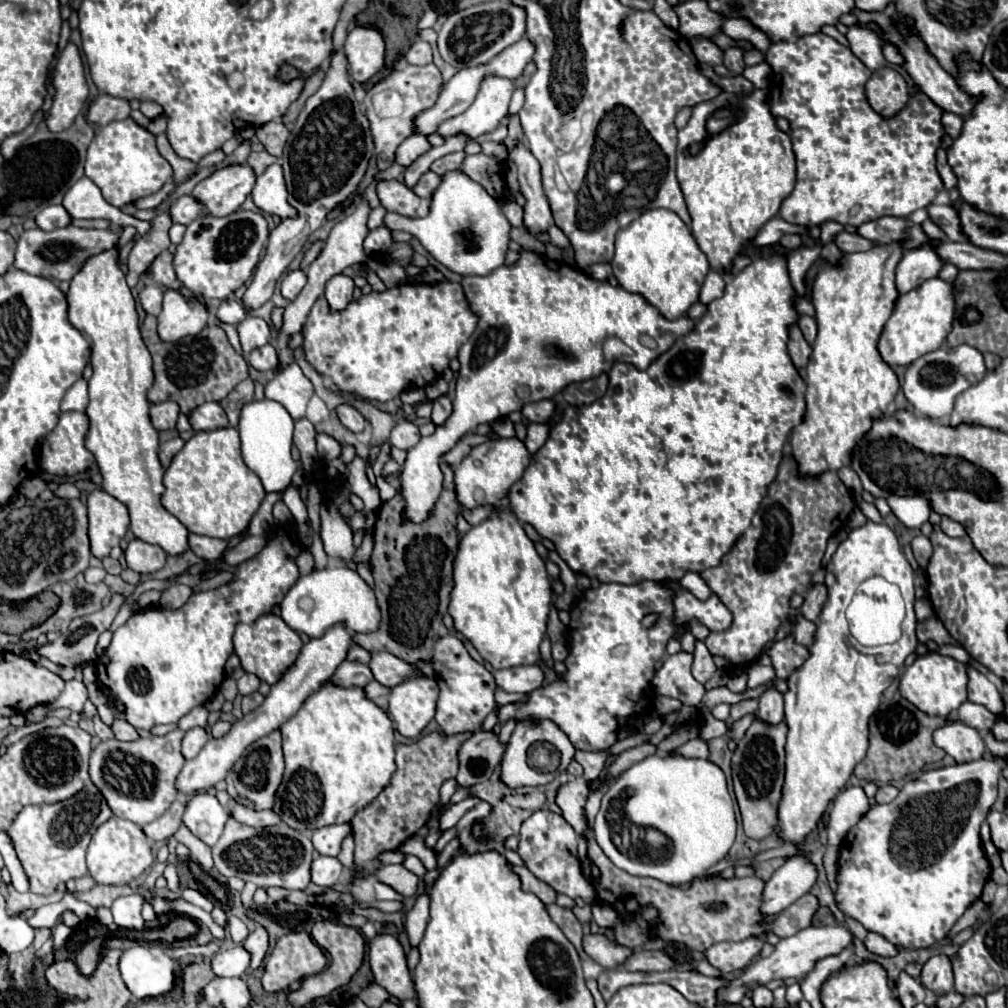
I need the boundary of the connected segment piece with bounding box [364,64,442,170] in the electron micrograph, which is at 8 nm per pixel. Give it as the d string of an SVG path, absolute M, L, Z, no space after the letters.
M434 64L426 66L406 66L404 70L394 70L388 78L374 84L364 98L366 118L374 136L374 148L378 154L378 168L384 170L394 164L396 148L412 134L412 120L422 108L428 108L438 98L438 88L442 86L440 70Z

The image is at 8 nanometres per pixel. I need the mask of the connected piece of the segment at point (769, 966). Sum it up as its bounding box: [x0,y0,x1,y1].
[716,926,852,1006]

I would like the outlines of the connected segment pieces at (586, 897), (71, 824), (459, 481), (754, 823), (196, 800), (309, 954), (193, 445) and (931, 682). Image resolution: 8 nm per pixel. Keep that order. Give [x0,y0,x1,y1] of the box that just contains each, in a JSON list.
[[516,810,598,904],[6,784,112,894],[454,438,530,508],[732,720,786,838],[182,792,228,846],[262,932,326,992],[164,428,266,538],[900,652,968,716]]

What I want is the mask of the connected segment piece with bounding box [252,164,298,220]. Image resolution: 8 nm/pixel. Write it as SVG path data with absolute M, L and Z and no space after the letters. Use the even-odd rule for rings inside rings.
M280 164L268 166L266 172L262 176L258 176L256 186L252 190L252 202L256 204L256 208L260 212L278 216L282 220L298 216L296 208L292 208L288 202L288 190L284 184Z

